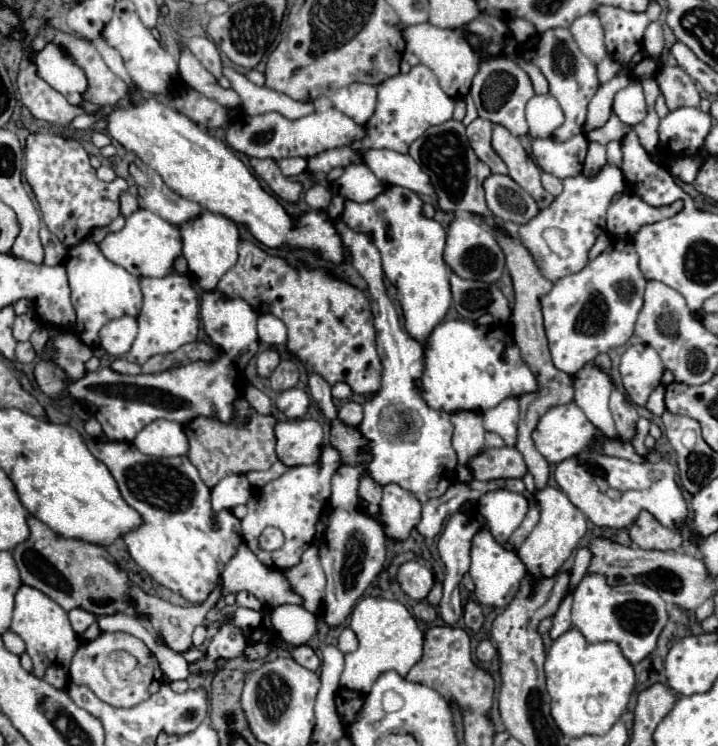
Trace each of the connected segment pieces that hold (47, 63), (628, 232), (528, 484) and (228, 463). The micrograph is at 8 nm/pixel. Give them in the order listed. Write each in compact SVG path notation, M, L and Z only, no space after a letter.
M47 44L45 50L39 54L29 52L27 58L31 58L37 64L39 76L57 92L61 92L71 104L83 102L87 78L83 70L57 44Z
M623 194L621 198L613 200L607 209L608 207L607 234L619 238L633 238L641 226L675 216L683 208L683 204L669 204L655 208L645 204L635 194Z
M529 472L523 476L523 482L525 482L525 488L529 492L533 492L537 498L537 504L541 510L541 520L535 526L535 530L527 536L527 540L521 544L517 554L533 578L553 576L565 564L565 560L571 556L571 552L575 550L579 540L585 536L587 520L585 520L583 512L571 504L571 500L565 496L563 490L559 490L559 488L537 490L533 484L533 476Z
M237 398L233 406L235 406L235 414L231 422L197 416L183 426L189 440L187 458L199 470L201 480L209 488L213 488L221 478L229 474L247 474L251 470L267 470L277 462L277 454L275 454L277 438L273 436L273 424L277 424L277 418L261 416L259 412L253 412L253 408L245 402L245 398Z

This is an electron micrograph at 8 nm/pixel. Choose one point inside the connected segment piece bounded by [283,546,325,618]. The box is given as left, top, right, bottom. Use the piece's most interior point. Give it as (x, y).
(307, 579)

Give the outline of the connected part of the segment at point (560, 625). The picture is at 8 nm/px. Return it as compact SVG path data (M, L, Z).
M571 594L563 600L563 604L559 606L557 614L553 616L553 628L551 628L551 638L557 640L561 634L565 634L571 628Z

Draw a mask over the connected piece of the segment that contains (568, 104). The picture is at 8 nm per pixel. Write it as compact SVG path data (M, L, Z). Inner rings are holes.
M553 28L543 34L535 34L521 48L521 54L525 60L529 60L541 68L541 72L545 74L545 78L549 80L549 86L551 86L549 94L557 98L557 102L561 104L561 108L565 112L565 122L561 128L555 130L553 138L557 142L565 142L565 140L577 136L577 132L583 132L587 104L593 98L593 94L597 92L599 80L597 80L597 72L595 72L593 62L577 50L577 44L575 44L571 32L567 28Z

